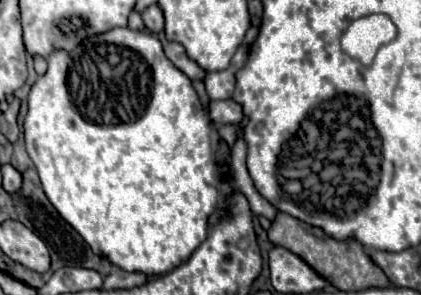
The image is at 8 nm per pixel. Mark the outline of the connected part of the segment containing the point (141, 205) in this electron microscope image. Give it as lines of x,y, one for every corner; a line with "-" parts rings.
113,28
111,32
103,32
99,36
89,38
89,52
85,44
71,52
51,52
51,56
47,58
47,72
39,76
29,90
29,110
23,120
23,128
27,154
31,156
39,172
39,180
49,202
63,216
63,220
67,220
81,234
81,238
91,246
95,254
105,256
115,266
127,272
145,272
149,276
161,276
163,272
169,272
171,268
187,260
187,256
191,256
191,252
207,238
207,218
215,212
219,198
219,176
211,146
211,124
191,80
171,64
171,60
163,52
161,40
155,34
131,28

